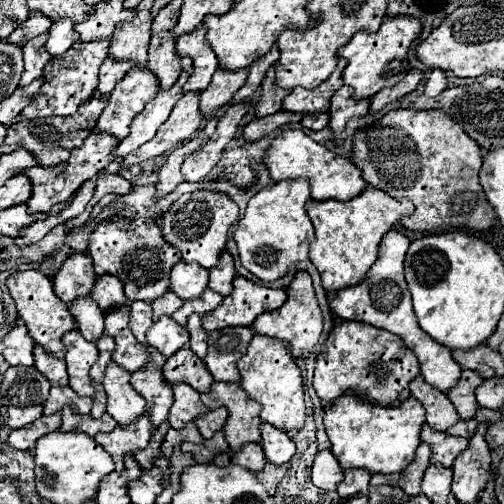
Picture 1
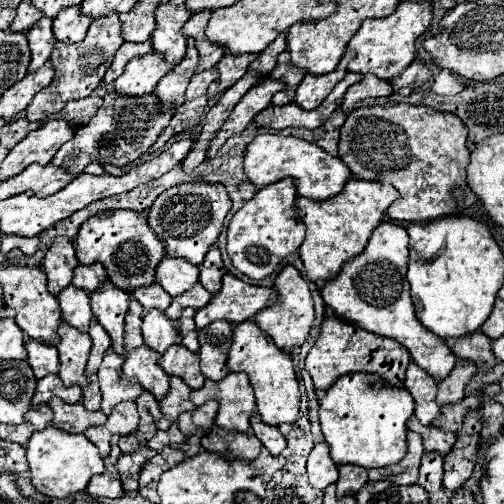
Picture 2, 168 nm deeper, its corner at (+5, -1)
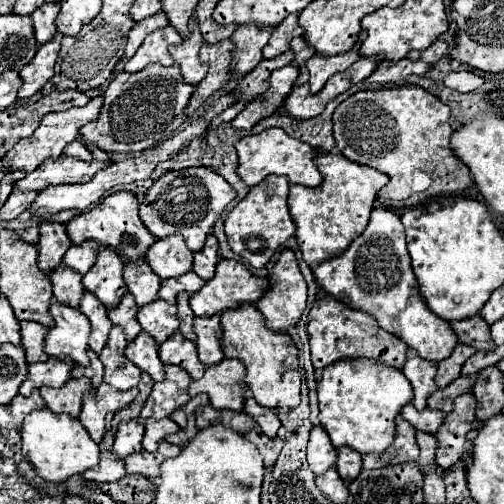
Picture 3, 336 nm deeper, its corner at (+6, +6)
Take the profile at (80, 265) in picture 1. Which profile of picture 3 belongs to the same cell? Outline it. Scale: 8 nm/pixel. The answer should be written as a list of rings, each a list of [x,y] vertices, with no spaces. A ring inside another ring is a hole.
[[[40,223],[40,241],[38,241],[38,267],[48,275],[52,269],[62,265],[62,257],[72,241],[66,235],[62,223]]]

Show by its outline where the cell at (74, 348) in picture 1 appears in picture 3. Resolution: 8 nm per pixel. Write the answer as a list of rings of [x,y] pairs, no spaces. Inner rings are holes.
[[[58,301],[50,305],[50,315],[54,317],[54,327],[46,333],[46,355],[70,357],[74,363],[88,365],[90,321],[86,321],[86,315]]]

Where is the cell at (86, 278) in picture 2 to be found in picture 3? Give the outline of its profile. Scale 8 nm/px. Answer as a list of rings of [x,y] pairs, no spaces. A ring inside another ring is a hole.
[[[84,241],[82,245],[72,245],[66,251],[64,263],[68,267],[72,267],[74,271],[86,275],[88,269],[94,265],[94,257],[96,257],[98,249],[100,249],[100,243],[96,243],[96,241]]]

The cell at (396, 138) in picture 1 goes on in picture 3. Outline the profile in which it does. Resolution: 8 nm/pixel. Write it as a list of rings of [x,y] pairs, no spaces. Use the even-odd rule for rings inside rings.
[[[400,85],[400,87],[390,87],[390,89],[366,89],[366,91],[358,91],[354,95],[350,95],[348,99],[344,99],[334,115],[334,139],[336,139],[336,147],[340,149],[340,153],[344,157],[348,157],[350,161],[356,161],[360,165],[370,165],[382,173],[386,173],[390,179],[408,179],[410,181],[410,189],[412,195],[408,199],[380,199],[380,203],[384,207],[390,209],[406,209],[406,207],[416,207],[422,201],[428,201],[432,197],[438,195],[456,195],[462,193],[464,189],[468,189],[472,185],[472,177],[470,177],[470,169],[452,155],[448,143],[450,143],[450,135],[452,135],[452,127],[448,123],[450,119],[450,109],[434,95],[430,95],[426,89],[418,87],[418,85]]]

